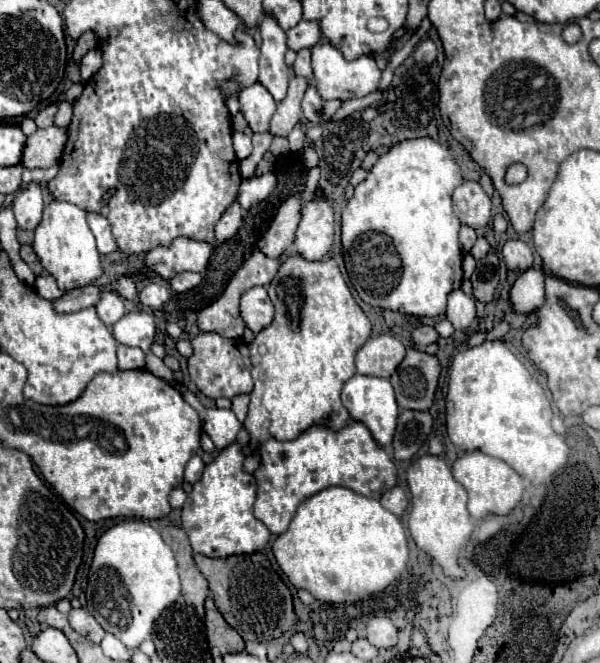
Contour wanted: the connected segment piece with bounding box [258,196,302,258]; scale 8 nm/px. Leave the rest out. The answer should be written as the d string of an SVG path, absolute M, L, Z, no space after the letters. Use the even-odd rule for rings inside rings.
M292 196L278 208L274 222L270 224L266 234L258 240L258 250L264 256L282 258L288 246L292 246L296 238L296 226L300 222L300 206L302 206L300 198Z

